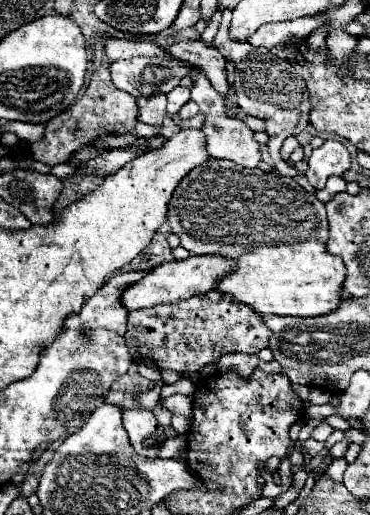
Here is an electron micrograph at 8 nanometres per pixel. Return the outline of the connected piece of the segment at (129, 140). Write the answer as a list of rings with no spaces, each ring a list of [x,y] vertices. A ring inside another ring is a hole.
[[[100,65],[92,75],[86,93],[74,105],[70,105],[66,111],[62,111],[54,119],[50,119],[50,123],[46,123],[46,131],[44,131],[42,139],[32,143],[30,151],[36,161],[46,163],[46,165],[58,165],[58,163],[68,163],[68,159],[74,153],[78,153],[82,147],[134,149],[142,155],[144,151],[164,145],[166,139],[160,135],[160,137],[150,139],[148,149],[140,149],[146,143],[146,139],[142,139],[136,133],[136,121],[138,121],[136,99],[130,93],[116,89],[110,79],[108,67]]]

